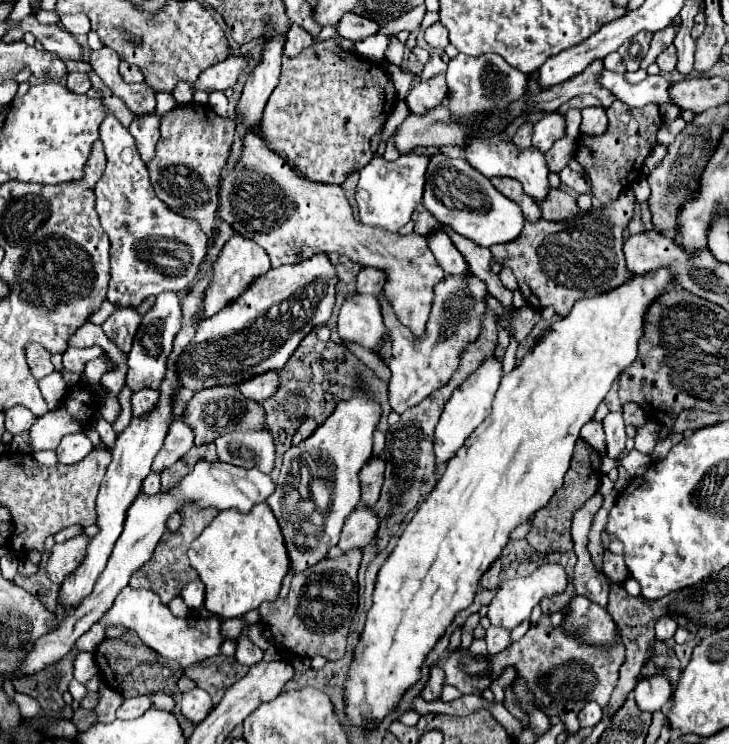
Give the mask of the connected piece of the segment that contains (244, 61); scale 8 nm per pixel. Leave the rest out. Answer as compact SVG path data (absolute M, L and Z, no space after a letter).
M250 54L228 56L224 62L218 62L216 66L210 66L206 72L202 72L202 76L198 78L198 84L192 88L206 90L206 92L214 92L214 90L224 92L236 84L238 76L248 66L248 62L250 62Z

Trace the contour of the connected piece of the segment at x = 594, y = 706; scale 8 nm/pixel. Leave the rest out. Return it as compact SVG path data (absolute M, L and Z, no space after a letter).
M588 702L582 712L580 712L580 726L586 728L586 726L594 726L598 724L602 718L602 708L598 702Z

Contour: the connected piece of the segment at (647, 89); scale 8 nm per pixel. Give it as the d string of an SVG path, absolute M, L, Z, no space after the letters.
M604 72L600 84L606 86L610 92L614 92L616 98L626 102L630 108L638 108L638 106L644 106L648 102L656 102L656 104L670 102L670 96L666 92L668 80L664 76L648 76L640 84L630 86L624 80L624 74Z

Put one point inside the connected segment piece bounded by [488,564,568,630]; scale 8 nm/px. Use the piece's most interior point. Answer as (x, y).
(513, 603)

